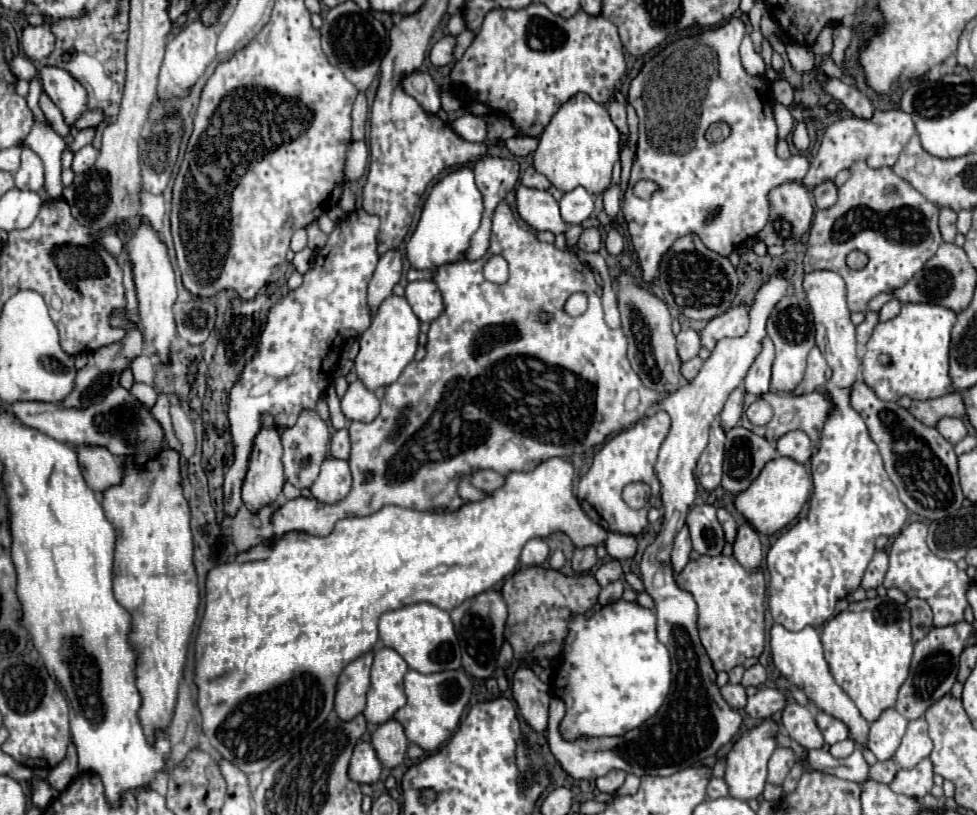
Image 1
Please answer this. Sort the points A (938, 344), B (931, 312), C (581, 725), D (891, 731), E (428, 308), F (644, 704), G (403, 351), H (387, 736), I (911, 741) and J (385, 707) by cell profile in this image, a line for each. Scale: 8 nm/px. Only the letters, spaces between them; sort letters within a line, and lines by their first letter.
A B
C F
D
E
G
H
I
J

